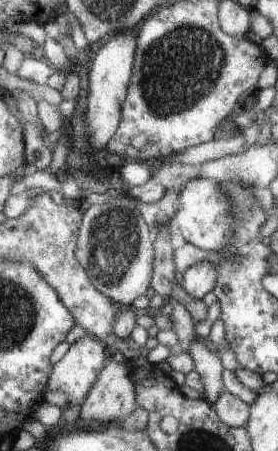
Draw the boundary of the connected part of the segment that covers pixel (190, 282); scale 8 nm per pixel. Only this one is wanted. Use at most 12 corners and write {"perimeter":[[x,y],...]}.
{"perimeter":[[201,261],[182,274],[181,288],[201,299],[217,284],[217,267]]}

